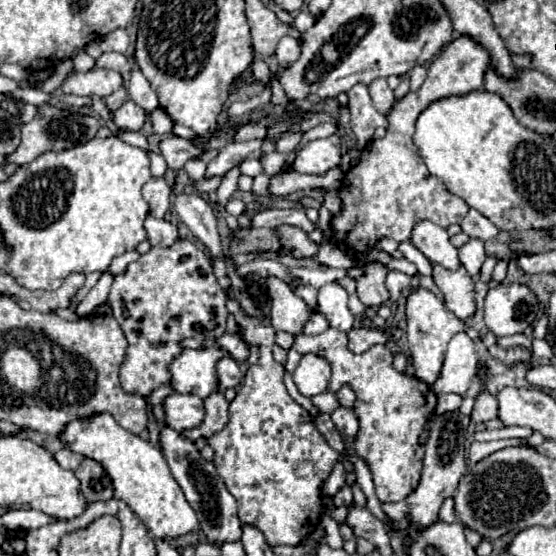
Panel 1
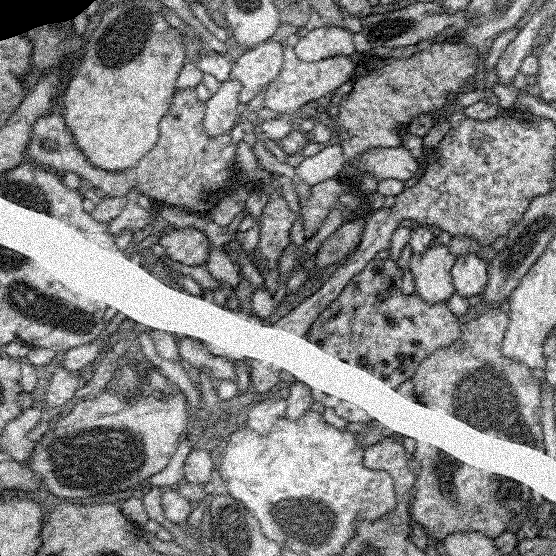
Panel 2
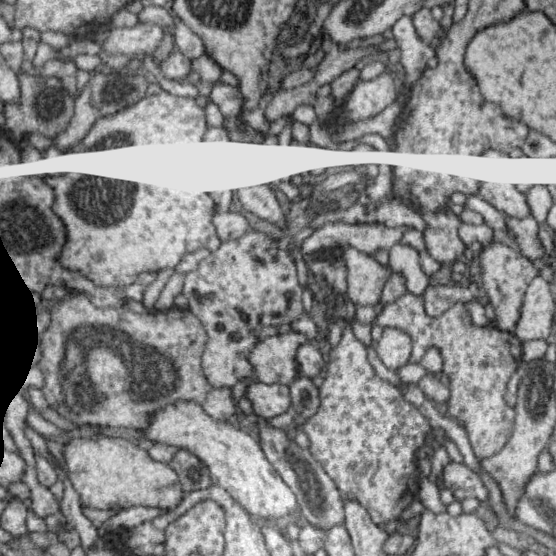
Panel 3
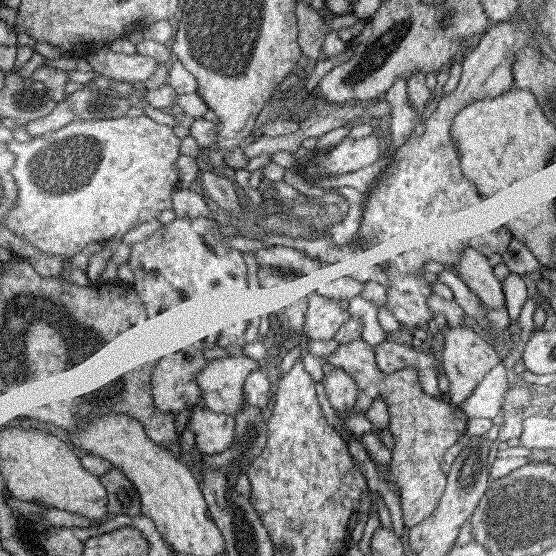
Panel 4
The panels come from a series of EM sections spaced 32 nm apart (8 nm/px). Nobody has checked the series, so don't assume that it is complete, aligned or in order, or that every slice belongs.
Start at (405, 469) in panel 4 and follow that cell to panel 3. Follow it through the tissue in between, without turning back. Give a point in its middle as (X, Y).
(480, 361)

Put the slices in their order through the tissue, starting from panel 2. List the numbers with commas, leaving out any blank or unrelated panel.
2, 1, 3, 4

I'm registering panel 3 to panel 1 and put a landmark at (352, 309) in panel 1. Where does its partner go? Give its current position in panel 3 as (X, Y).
(425, 268)

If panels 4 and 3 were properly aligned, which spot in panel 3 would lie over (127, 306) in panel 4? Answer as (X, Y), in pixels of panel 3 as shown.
(185, 326)

